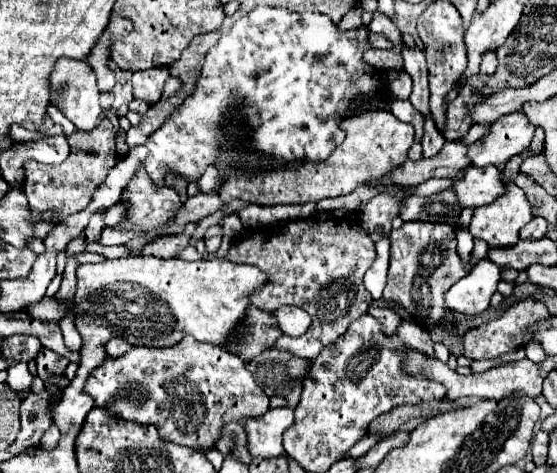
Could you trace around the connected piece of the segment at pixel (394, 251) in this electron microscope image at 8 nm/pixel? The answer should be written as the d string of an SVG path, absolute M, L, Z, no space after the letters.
M411 221L411 223L403 223L401 229L391 231L389 241L391 241L391 265L389 265L387 285L383 289L383 299L395 301L397 305L401 305L421 325L429 325L429 327L445 325L447 313L451 309L445 305L443 297L453 283L457 283L461 277L467 275L467 267L461 265L461 259L455 251L455 247L457 247L455 229L447 223L413 223Z

